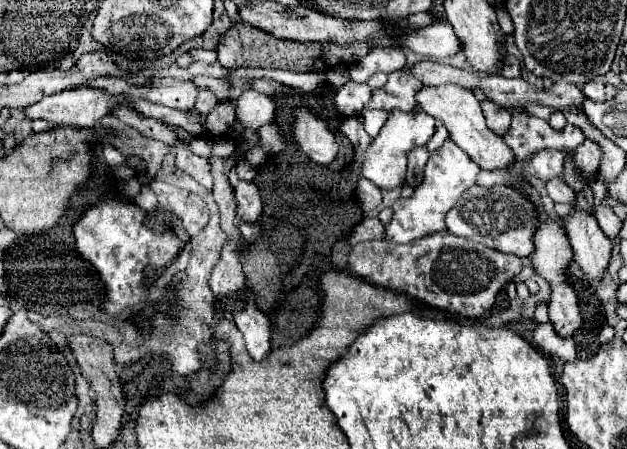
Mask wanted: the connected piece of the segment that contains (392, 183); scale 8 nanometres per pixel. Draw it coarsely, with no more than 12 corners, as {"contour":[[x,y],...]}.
{"contour":[[420,106],[394,110],[366,152],[378,188],[406,182],[406,152],[434,134]]}

